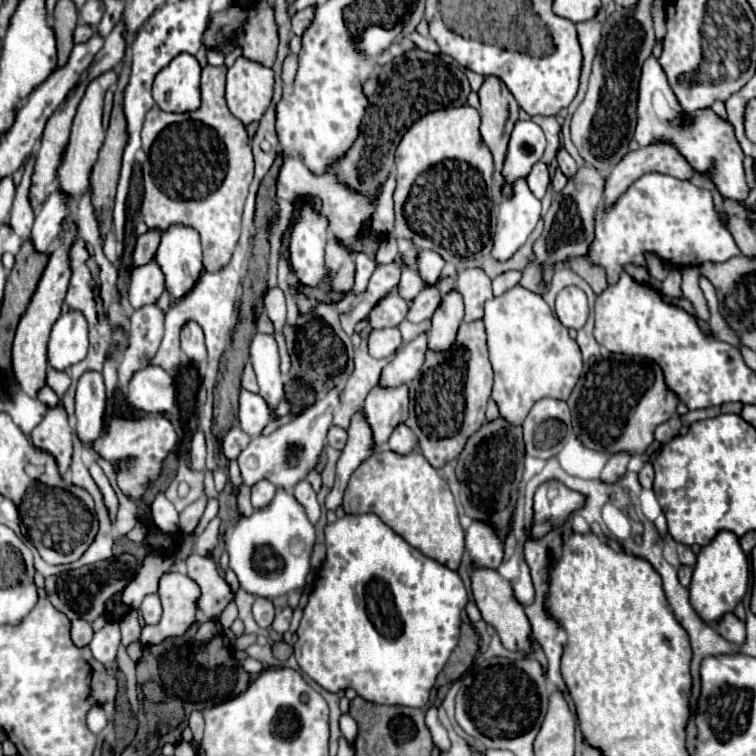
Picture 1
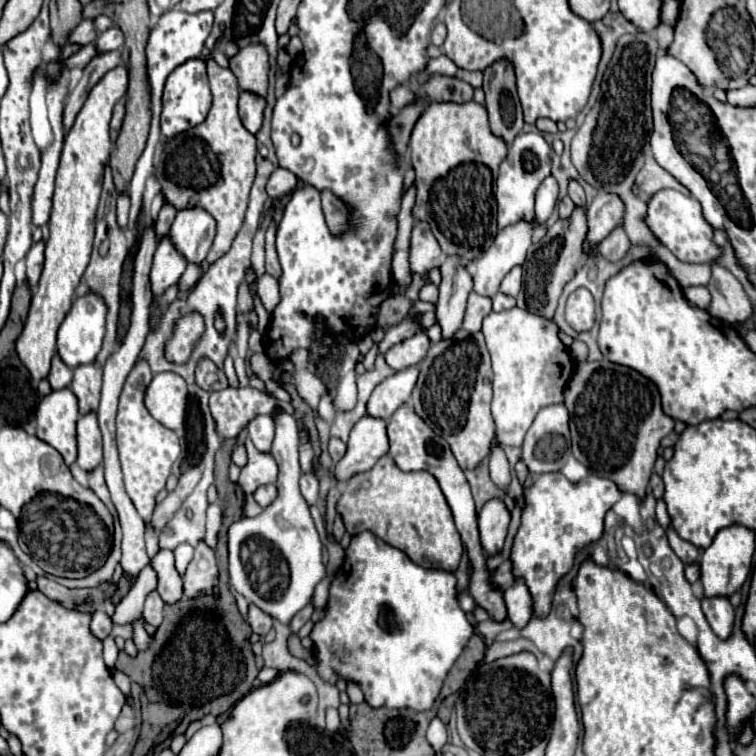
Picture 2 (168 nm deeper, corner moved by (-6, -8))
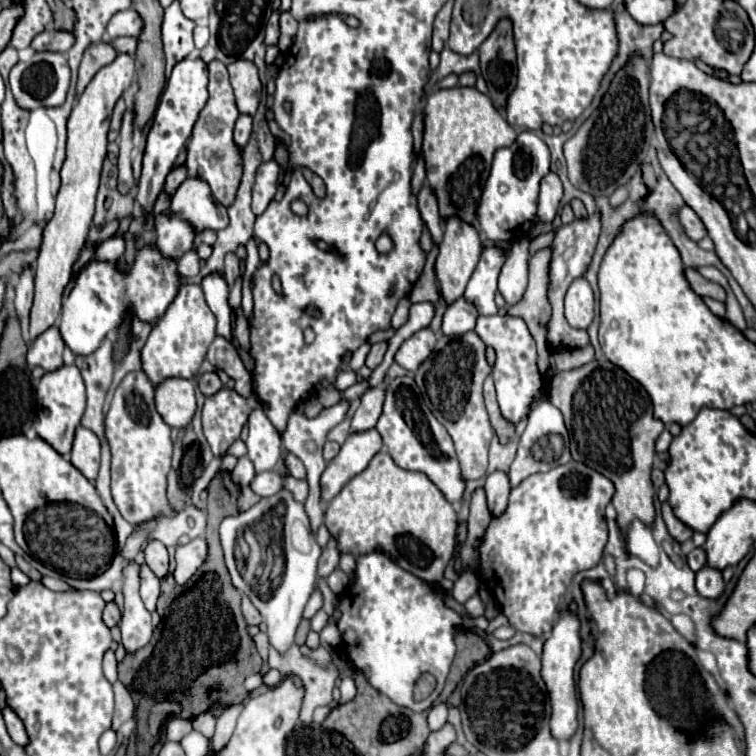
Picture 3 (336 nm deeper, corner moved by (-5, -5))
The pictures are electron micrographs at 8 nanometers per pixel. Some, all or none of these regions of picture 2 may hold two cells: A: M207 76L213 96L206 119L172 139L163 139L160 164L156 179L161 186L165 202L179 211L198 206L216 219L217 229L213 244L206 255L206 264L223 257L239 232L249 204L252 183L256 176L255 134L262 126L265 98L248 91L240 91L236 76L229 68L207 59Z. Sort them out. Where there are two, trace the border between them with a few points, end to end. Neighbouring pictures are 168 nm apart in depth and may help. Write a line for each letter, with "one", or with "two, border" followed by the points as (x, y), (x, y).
A: two, border (241, 91), (237, 104), (239, 120), (254, 135)

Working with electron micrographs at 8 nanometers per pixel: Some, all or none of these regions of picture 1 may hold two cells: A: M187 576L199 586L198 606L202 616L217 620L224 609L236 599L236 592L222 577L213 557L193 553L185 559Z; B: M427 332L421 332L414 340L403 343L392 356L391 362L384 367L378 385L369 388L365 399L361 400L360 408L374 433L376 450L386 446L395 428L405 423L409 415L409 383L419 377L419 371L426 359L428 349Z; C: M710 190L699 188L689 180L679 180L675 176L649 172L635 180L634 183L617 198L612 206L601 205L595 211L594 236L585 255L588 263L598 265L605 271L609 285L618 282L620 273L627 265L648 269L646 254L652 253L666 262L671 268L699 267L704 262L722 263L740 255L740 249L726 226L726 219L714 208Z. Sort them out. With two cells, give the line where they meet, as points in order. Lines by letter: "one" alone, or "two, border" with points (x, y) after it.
A: one
B: two, border (408, 383), (404, 382), (397, 385), (378, 384)
C: one

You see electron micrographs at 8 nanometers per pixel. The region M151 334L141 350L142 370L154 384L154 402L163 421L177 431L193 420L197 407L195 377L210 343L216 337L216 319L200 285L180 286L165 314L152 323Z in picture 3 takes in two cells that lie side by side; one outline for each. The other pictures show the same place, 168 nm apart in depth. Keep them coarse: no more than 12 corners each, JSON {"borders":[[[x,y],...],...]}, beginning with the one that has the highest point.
{"borders":[[[200,285],[180,286],[152,323],[142,370],[195,379],[216,319]],[[195,379],[154,384],[163,421],[177,431],[193,420]]]}

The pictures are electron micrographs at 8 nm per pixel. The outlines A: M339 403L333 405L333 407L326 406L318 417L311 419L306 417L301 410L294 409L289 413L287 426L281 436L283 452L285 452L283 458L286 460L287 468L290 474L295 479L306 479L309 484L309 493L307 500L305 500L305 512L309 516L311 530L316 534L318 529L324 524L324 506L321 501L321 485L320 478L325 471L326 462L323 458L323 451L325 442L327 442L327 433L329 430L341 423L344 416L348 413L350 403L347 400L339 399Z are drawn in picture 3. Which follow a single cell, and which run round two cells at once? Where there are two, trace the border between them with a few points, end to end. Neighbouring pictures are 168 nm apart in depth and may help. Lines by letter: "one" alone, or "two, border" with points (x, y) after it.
A: two, border (285, 453), (291, 452), (300, 460), (305, 467), (306, 478)

